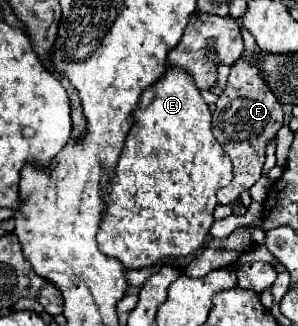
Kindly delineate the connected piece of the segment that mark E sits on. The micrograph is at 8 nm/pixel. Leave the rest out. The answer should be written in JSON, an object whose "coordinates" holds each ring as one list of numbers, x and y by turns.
{"coordinates":[[167,70,153,86,145,88,139,108,133,112,133,126,125,138,115,176,107,182,107,214,97,234,99,250,117,258,125,268,139,270,155,264,161,258,181,258,197,252,211,224,217,206,217,190,233,180,231,160,211,132,211,112,199,94,197,86,183,74,183,70]]}

